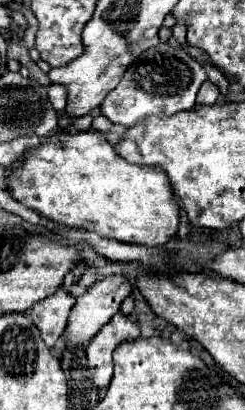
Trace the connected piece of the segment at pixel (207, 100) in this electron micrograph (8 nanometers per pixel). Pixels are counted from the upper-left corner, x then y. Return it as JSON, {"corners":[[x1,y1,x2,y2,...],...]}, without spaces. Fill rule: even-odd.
{"corners":[[205,82,199,88,199,92,197,92,197,102,199,104,207,104,207,106,209,104,215,104,217,98,219,98,219,88,215,84,211,84,211,82]]}

